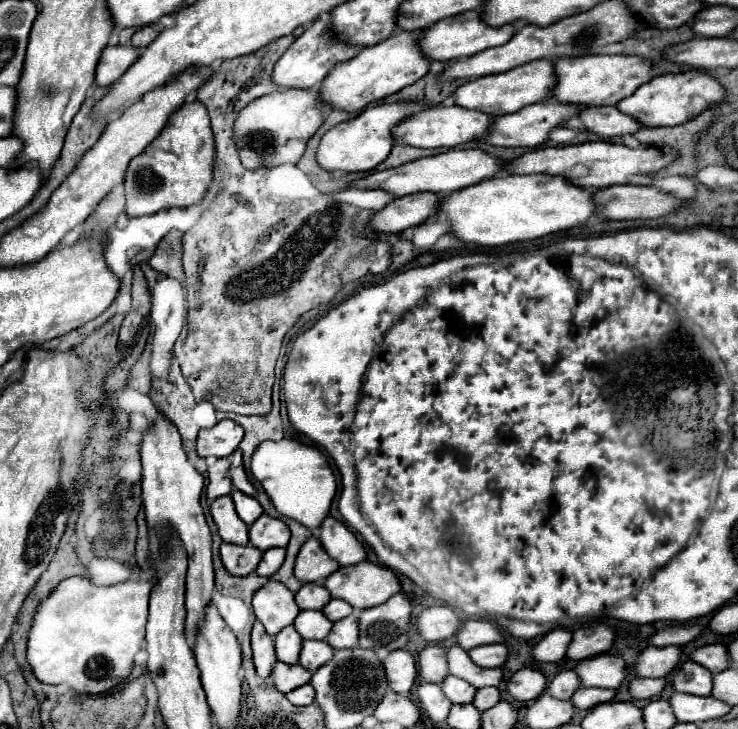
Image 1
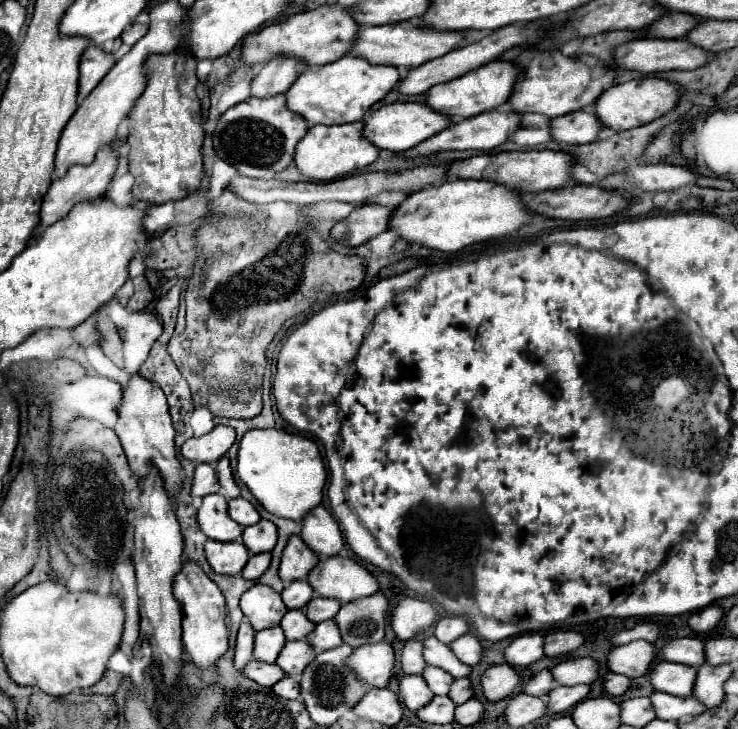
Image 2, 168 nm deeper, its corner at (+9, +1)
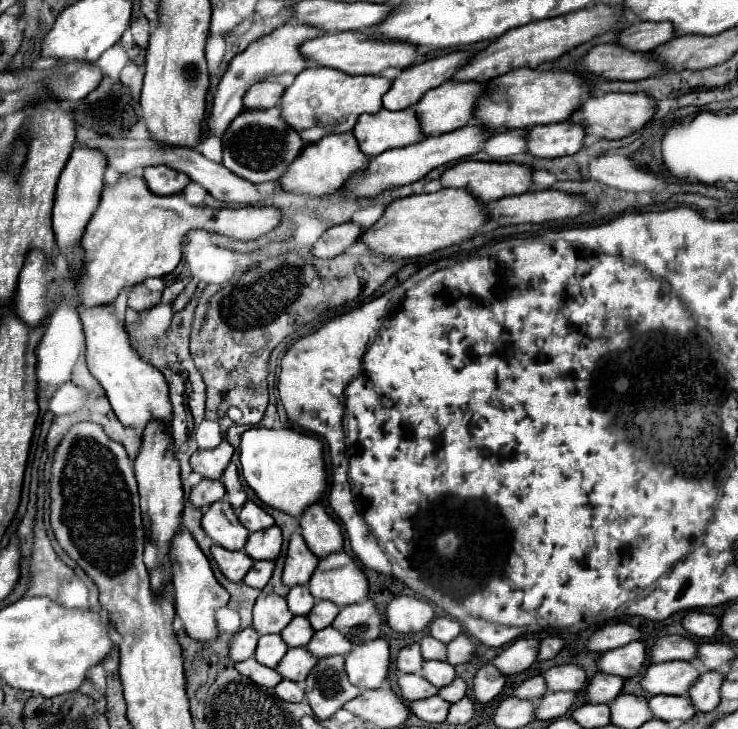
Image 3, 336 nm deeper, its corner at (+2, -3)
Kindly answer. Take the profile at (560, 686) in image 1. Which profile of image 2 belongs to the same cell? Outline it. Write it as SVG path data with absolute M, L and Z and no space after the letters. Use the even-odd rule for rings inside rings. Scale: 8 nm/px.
M541 670L539 674L535 674L525 686L523 692L531 694L531 696L547 696L553 688L553 676L549 670Z

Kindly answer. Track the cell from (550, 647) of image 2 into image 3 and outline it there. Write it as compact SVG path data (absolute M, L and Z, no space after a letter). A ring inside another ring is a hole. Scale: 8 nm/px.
M548 636L540 642L540 652L538 652L538 658L540 660L550 660L554 658L562 648L564 648L564 640L560 636Z

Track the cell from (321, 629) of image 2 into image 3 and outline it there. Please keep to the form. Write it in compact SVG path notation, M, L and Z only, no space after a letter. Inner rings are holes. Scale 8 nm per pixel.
M324 628L314 632L308 650L316 656L316 658L326 658L332 654L346 654L350 652L350 642L346 640L346 636L342 636L342 632L338 632L336 628Z

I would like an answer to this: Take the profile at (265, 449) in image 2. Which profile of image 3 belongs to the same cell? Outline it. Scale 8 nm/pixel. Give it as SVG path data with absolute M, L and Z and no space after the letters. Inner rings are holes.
M254 426L242 434L240 462L246 484L256 496L280 512L298 518L308 506L320 502L328 488L328 474L324 466L324 444L310 434L290 428L262 428Z

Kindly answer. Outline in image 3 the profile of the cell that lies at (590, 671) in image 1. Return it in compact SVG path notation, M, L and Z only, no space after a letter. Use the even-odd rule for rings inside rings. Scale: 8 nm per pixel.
M576 664L554 666L554 668L546 670L544 676L546 676L546 686L552 692L556 692L556 690L574 690L574 692L578 692L588 682L586 670L582 666L576 666Z

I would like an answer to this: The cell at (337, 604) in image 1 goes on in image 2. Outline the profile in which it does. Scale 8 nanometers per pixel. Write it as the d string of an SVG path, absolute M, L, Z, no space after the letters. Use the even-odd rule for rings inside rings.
M313 598L307 606L305 606L305 614L311 622L319 624L323 620L331 620L341 608L339 600L331 600L331 598Z

